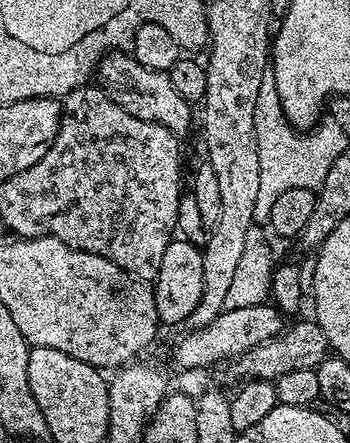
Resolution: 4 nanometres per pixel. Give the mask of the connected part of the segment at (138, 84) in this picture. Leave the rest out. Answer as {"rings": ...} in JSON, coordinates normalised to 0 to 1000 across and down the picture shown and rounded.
{"rings":[[[357,115],[303,117],[271,163],[286,199],[314,228],[380,255],[386,269],[429,273],[477,287],[486,300],[526,305],[551,273],[546,237],[491,194],[480,163],[449,163],[397,142],[380,124]]]}

